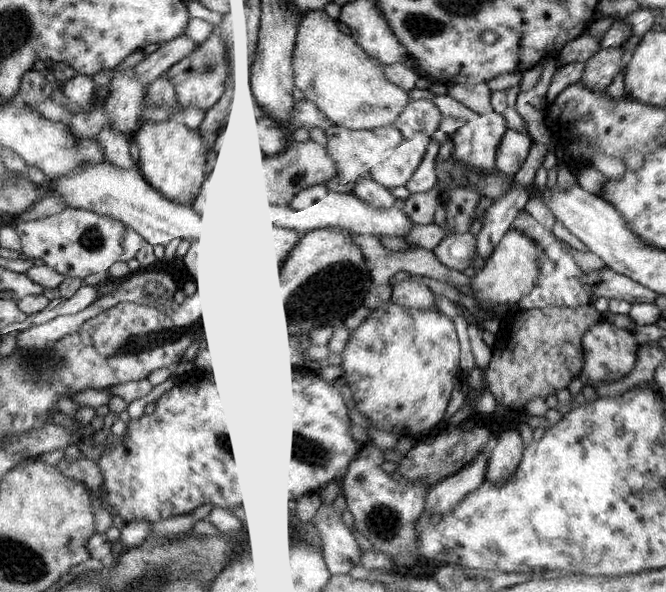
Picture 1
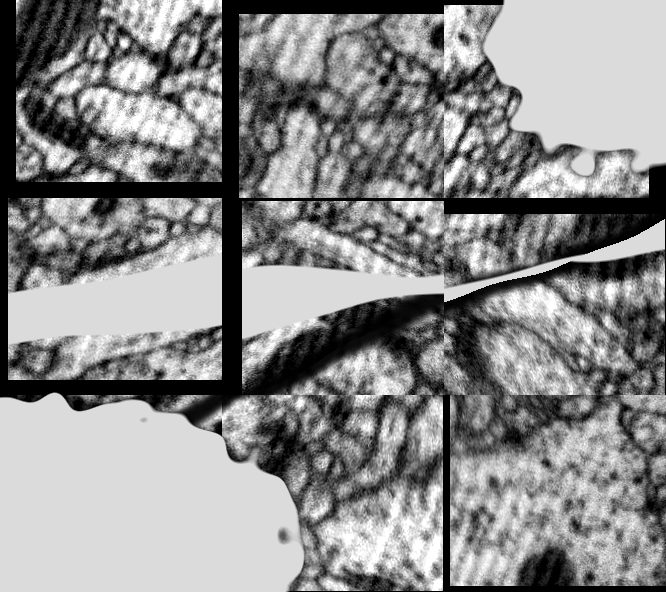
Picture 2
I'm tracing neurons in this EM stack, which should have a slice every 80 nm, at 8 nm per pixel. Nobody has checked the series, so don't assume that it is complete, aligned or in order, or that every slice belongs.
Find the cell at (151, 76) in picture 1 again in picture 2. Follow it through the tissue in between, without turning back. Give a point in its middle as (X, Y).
(291, 49)

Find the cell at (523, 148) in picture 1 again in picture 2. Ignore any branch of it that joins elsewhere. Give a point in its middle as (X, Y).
(454, 176)

